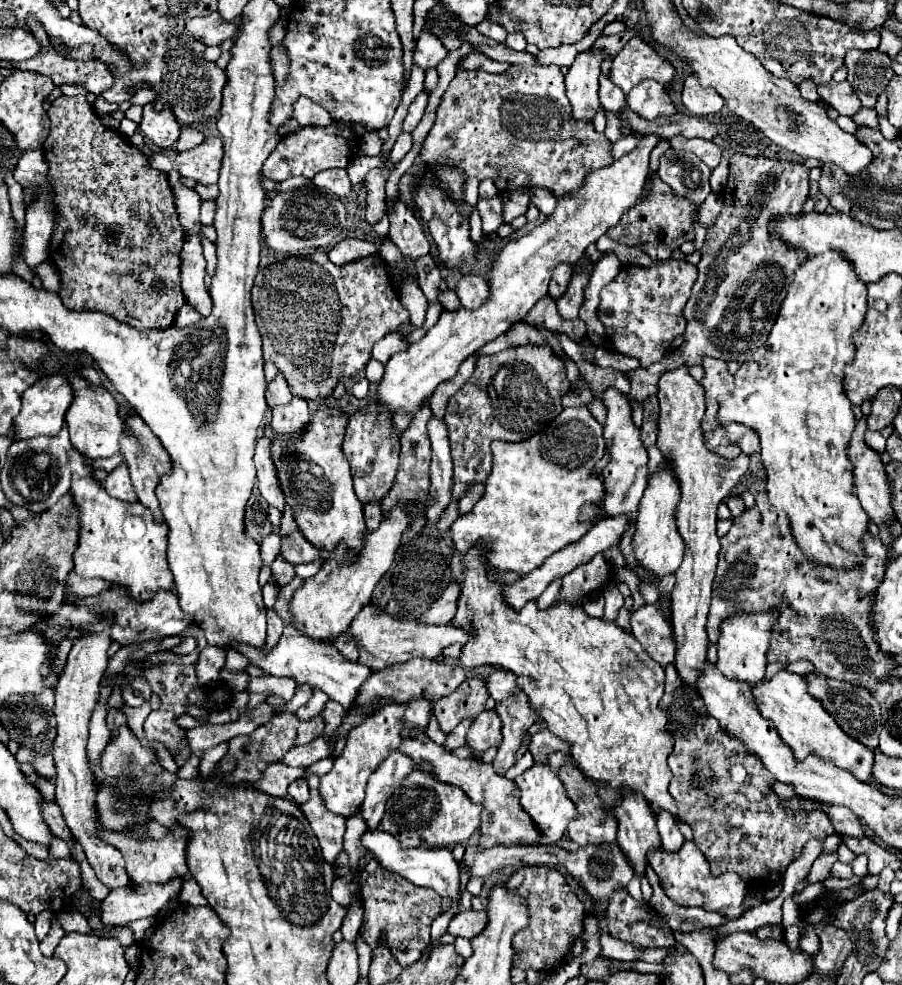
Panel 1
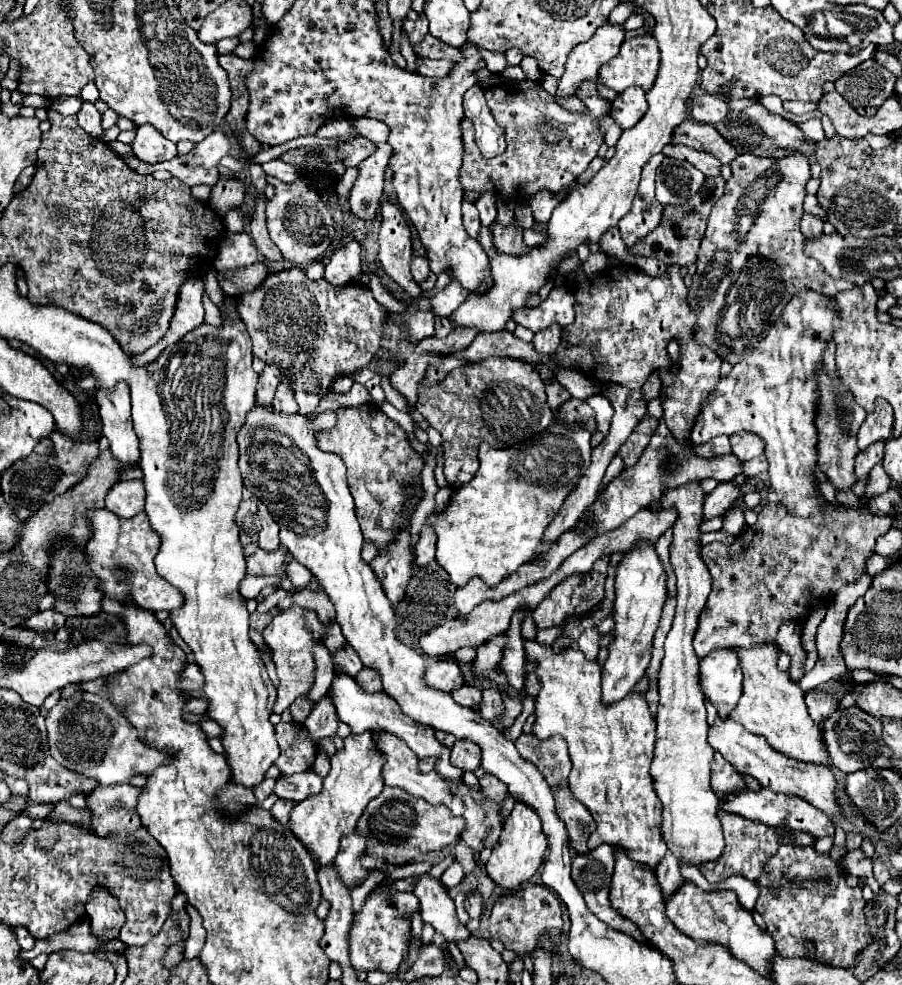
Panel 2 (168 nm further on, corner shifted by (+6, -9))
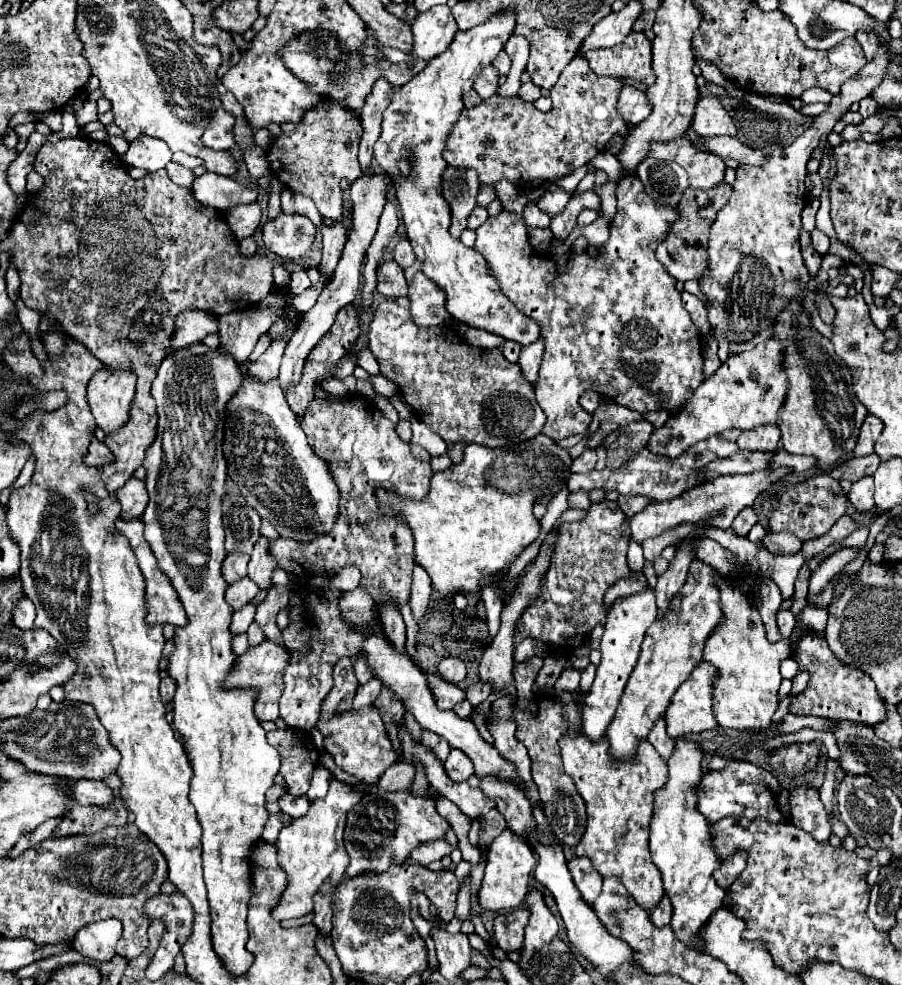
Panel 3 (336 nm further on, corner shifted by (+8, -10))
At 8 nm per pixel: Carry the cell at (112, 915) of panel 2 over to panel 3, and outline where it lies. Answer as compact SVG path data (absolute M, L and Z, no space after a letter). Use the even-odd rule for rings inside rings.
M90 923L76 933L72 947L84 957L108 961L114 957L114 949L120 937L122 923Z

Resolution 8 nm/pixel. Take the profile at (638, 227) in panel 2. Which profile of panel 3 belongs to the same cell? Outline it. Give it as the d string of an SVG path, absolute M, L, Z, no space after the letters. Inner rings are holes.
M634 175L624 177L618 183L616 199L618 211L610 225L610 239L600 249L596 259L574 253L536 253L528 243L528 227L518 213L502 211L498 217L488 217L488 221L476 229L478 239L474 249L488 261L488 267L500 283L502 293L524 315L540 323L546 351L534 391L538 405L548 417L542 433L554 441L584 433L588 429L592 415L579 404L580 393L584 391L596 391L640 413L666 409L670 415L674 415L690 401L692 393L706 379L698 331L684 309L678 289L674 287L674 277L654 257L658 241L664 241L664 235L676 221L678 211L660 207L656 201L652 201L652 197L646 195L644 185L640 185L640 179Z

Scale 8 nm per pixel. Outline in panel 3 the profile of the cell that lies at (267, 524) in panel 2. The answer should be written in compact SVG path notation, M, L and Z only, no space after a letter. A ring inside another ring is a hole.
M262 535L256 541L252 559L248 563L248 577L252 581L256 581L262 589L268 589L272 585L272 571L276 569L276 559L272 557L268 545L270 545L270 539Z

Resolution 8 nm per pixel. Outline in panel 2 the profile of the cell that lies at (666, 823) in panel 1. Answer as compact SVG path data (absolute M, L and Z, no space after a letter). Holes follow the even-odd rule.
M670 852L666 854L666 860L662 860L662 864L658 866L658 872L656 872L656 880L662 888L662 896L664 900L668 896L672 896L686 880L682 878L680 874L680 866L678 866L678 860L674 860L674 856L670 856Z

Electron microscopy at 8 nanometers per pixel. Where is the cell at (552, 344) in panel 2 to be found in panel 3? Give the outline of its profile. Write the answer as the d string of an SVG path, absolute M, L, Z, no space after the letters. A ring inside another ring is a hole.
M544 339L534 341L532 345L524 347L524 349L522 349L522 353L520 353L518 365L520 365L520 369L522 369L524 377L526 377L530 383L536 383L536 377L538 377L538 369L540 369L542 355L544 355Z

